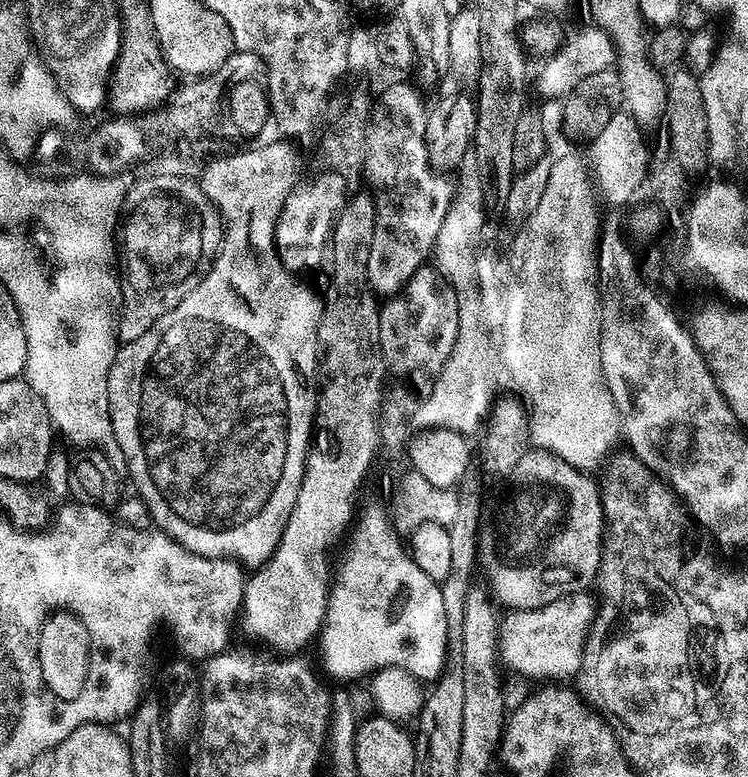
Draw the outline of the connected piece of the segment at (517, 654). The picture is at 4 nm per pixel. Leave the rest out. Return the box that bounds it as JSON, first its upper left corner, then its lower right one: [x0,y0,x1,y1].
[498,591,594,682]

